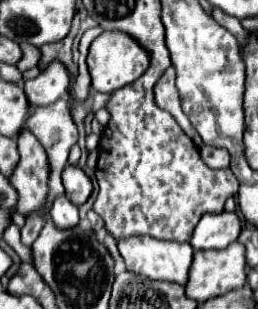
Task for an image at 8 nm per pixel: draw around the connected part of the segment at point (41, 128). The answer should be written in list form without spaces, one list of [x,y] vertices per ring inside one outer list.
[[[63,97],[59,99],[57,103],[49,105],[49,107],[35,107],[31,111],[31,115],[27,117],[27,129],[33,131],[33,135],[39,139],[39,143],[45,147],[47,155],[49,155],[49,195],[45,199],[45,211],[51,211],[53,207],[53,201],[57,197],[63,195],[63,185],[61,185],[61,171],[65,169],[65,163],[67,163],[67,155],[69,155],[69,149],[77,143],[79,139],[79,131],[77,131],[77,125],[73,123],[73,115],[71,115],[71,107],[69,107],[69,101]]]

